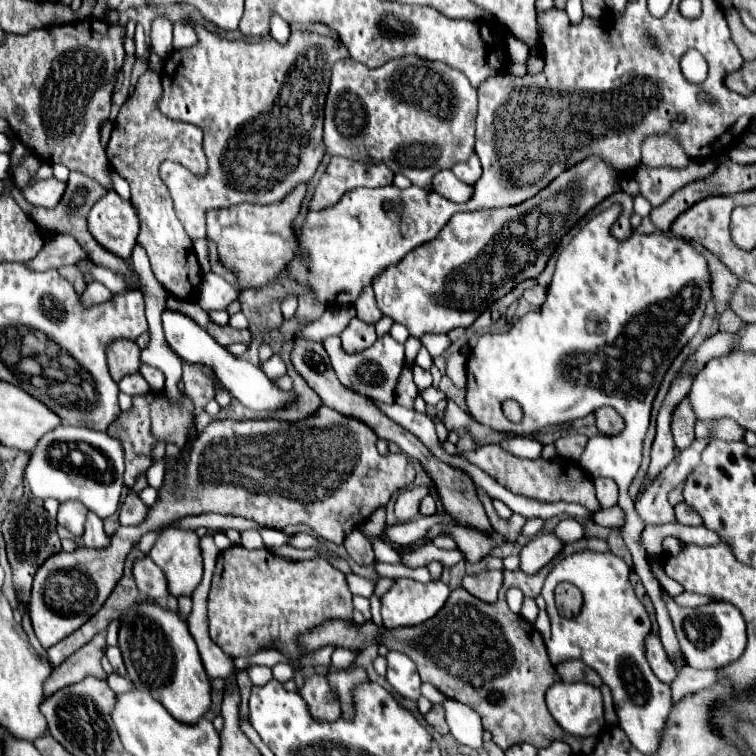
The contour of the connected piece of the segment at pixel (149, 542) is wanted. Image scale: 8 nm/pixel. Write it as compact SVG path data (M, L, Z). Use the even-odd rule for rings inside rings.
M163 529L148 532L140 539L140 541L138 542L138 547L145 555L148 555L156 541L156 538L158 537L158 534L160 534L162 530Z

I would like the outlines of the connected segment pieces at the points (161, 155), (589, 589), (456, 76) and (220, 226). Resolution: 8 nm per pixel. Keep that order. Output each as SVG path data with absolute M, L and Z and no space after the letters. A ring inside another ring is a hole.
M148 70L144 76L140 76L134 94L120 108L120 114L114 120L114 130L106 152L112 170L116 170L130 184L132 202L140 212L142 226L138 234L138 244L146 250L156 280L168 290L170 296L178 300L196 302L202 284L200 264L194 254L190 236L184 232L182 224L174 214L172 198L168 196L168 188L164 188L158 170L162 162L171 161L184 166L194 176L204 176L208 172L208 164L202 150L202 130L194 124L164 116L158 108L160 96L160 76Z
M584 550L558 562L542 588L546 612L552 624L552 638L546 648L552 664L582 660L596 670L604 684L612 690L620 728L628 734L634 748L638 748L642 754L652 754L658 748L668 712L674 704L670 688L654 676L646 660L644 646L648 634L652 632L652 622L644 604L634 594L628 574L630 566L610 552L598 554ZM560 582L572 582L584 596L584 606L572 620L562 618L554 606L554 588Z
M404 56L372 70L356 60L342 60L332 66L330 92L326 100L326 152L332 156L354 158L358 162L382 162L394 174L404 174L412 184L432 190L430 182L438 170L452 168L456 162L464 162L472 154L476 108L476 88L472 88L472 84L460 70L448 68L442 62Z
M302 182L298 184L282 202L270 204L270 206L260 206L260 204L236 204L228 210L218 210L218 212L208 212L208 238L216 242L220 260L236 274L238 282L242 288L260 288L266 284L272 284L278 272L288 264L288 260L294 258L296 254L296 234L294 234L294 220L300 212L300 204L306 196L308 184Z

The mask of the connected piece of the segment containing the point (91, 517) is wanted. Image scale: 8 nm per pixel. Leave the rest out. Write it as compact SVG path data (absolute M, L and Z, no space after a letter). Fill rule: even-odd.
M88 512L88 516L86 516L82 540L88 548L106 548L108 546L110 538L106 536L106 532L102 528L102 518L98 518L94 512Z

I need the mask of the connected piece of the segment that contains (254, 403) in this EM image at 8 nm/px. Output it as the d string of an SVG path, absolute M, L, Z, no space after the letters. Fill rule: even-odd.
M164 310L162 312L162 326L164 326L164 332L166 332L166 340L170 344L170 348L186 362L190 364L206 364L208 368L214 370L214 374L218 376L218 380L224 384L224 388L244 406L252 408L252 410L278 410L282 406L286 406L288 402L294 400L294 394L292 392L284 392L280 388L276 388L272 384L270 378L266 378L266 374L242 360L242 358L234 358L232 354L226 352L224 346L220 346L206 330L202 330L192 318L184 316L184 312L180 310Z

